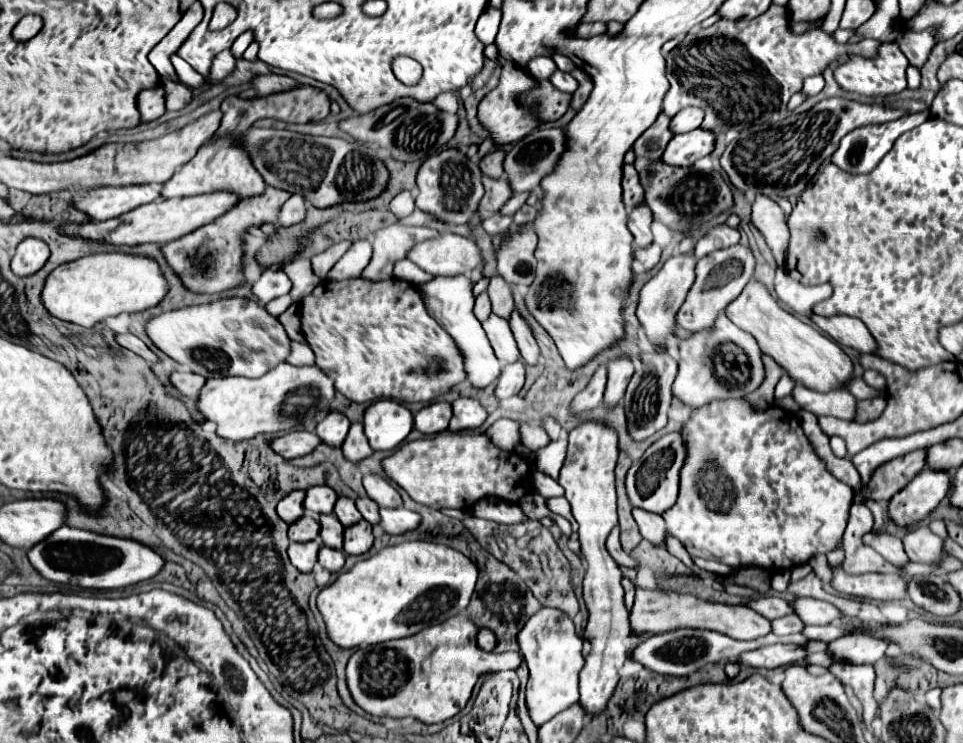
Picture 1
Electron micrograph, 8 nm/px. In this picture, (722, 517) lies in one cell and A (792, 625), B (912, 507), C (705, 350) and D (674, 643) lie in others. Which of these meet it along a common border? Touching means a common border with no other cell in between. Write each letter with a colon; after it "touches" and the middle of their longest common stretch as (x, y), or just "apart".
A: apart
B: apart
C: touches (717, 398)
D: apart

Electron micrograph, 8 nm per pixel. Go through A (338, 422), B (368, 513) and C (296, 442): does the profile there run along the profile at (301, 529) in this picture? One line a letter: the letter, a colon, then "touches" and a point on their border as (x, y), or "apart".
A: apart
B: apart
C: apart

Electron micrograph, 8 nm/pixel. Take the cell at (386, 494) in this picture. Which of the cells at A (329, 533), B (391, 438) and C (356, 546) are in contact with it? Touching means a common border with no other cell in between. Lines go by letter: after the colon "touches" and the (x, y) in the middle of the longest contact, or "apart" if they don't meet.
A: apart
B: apart
C: apart

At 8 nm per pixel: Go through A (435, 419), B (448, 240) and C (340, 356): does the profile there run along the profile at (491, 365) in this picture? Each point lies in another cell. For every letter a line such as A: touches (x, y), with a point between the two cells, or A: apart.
A: apart
B: touches (451, 275)
C: touches (445, 330)

